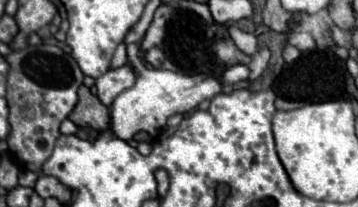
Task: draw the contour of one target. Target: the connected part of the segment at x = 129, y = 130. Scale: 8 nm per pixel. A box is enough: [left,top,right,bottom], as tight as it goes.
[110,45,250,140]

